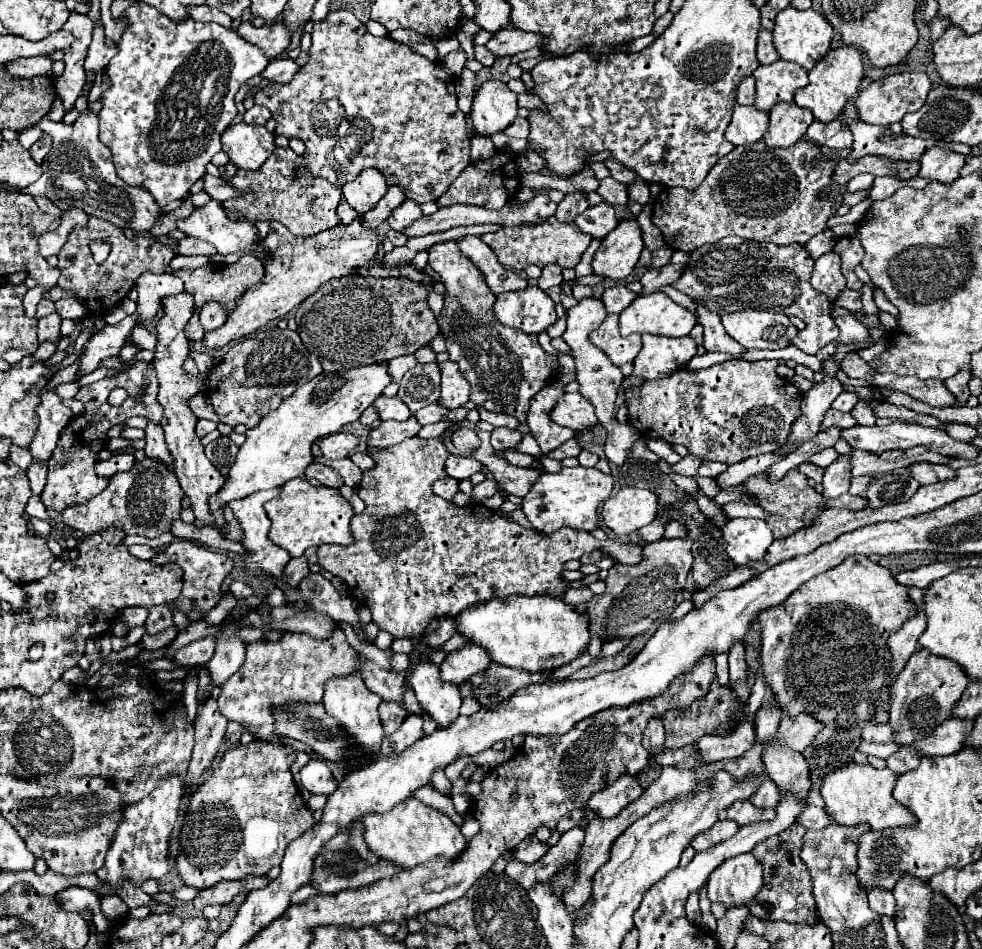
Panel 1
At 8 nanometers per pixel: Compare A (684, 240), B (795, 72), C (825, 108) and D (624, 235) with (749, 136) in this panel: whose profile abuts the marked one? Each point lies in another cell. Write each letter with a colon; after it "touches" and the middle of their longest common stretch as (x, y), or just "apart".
A: touches (747, 144)
B: touches (760, 109)
C: apart
D: apart

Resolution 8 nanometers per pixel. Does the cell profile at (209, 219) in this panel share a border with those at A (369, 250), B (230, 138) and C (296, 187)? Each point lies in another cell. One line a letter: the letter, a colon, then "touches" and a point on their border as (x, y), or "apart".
A: touches (260, 245)
B: apart
C: touches (247, 219)

